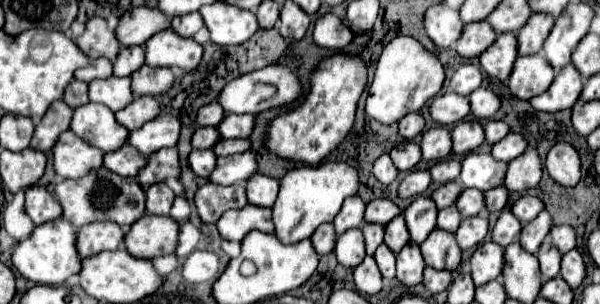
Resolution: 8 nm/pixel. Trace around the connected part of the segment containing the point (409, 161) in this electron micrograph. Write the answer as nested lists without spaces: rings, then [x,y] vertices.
[[[412,140],[408,142],[402,142],[398,144],[392,152],[390,152],[390,158],[394,162],[394,166],[400,170],[400,172],[408,172],[408,170],[414,170],[416,164],[422,160],[422,152],[420,152],[420,146]]]

